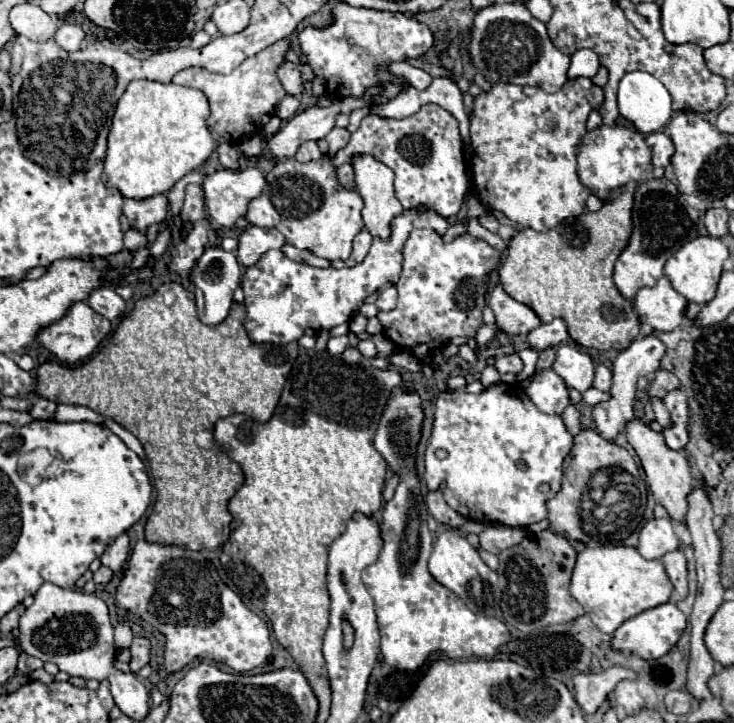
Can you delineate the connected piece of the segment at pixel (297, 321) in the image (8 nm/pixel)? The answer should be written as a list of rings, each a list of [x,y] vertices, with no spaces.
[[[407,209],[391,221],[391,237],[381,239],[373,237],[373,245],[363,263],[355,267],[343,269],[315,269],[303,263],[295,263],[283,255],[283,251],[267,251],[259,263],[247,267],[241,287],[245,291],[245,309],[247,319],[245,327],[249,337],[255,343],[289,343],[303,335],[309,329],[331,329],[345,321],[351,321],[363,299],[375,293],[385,283],[397,283],[401,275],[401,251],[409,237],[409,233],[417,227],[435,229],[441,235],[447,231],[449,223],[437,211],[423,209]]]

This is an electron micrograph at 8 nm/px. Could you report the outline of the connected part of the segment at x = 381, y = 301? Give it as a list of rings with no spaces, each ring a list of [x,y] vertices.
[[[391,285],[387,289],[383,289],[379,293],[379,299],[375,303],[379,307],[379,311],[391,311],[395,305],[397,305],[397,289]]]

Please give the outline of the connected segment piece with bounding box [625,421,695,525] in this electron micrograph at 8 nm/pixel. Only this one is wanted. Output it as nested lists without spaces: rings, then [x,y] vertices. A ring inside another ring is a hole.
[[[631,421],[631,423],[627,423],[625,435],[627,435],[627,441],[631,443],[631,447],[635,449],[635,453],[641,459],[641,465],[643,465],[645,475],[647,475],[647,485],[649,485],[653,497],[667,509],[667,513],[669,513],[671,519],[675,519],[675,521],[679,521],[679,523],[685,525],[685,515],[687,515],[687,509],[689,509],[687,497],[695,489],[695,479],[693,479],[693,473],[689,469],[687,459],[681,453],[667,449],[665,441],[663,441],[663,435],[655,433],[643,421]]]

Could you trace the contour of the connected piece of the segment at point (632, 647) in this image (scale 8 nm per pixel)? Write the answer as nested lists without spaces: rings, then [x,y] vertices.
[[[667,601],[663,605],[657,605],[653,609],[647,609],[631,619],[627,619],[615,633],[613,633],[613,647],[619,651],[637,653],[641,659],[659,659],[671,651],[671,647],[679,641],[681,633],[685,631],[687,617],[679,611],[679,607],[673,601]]]

